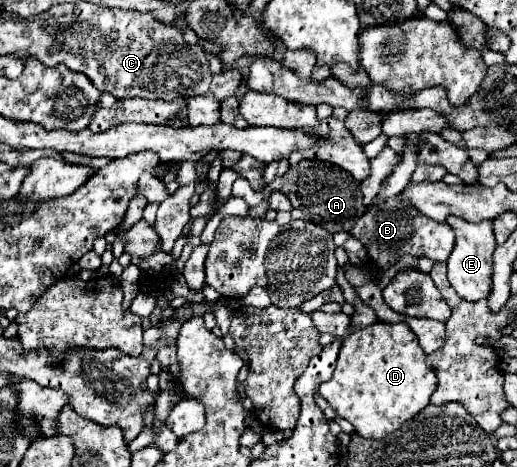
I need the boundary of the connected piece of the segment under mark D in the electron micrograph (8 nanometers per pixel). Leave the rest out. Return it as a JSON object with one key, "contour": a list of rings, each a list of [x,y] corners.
{"contour":[[[376,322],[344,338],[336,370],[330,380],[320,384],[320,394],[338,416],[354,426],[356,434],[382,440],[428,406],[436,390],[436,374],[424,360],[426,354],[408,324]]]}

